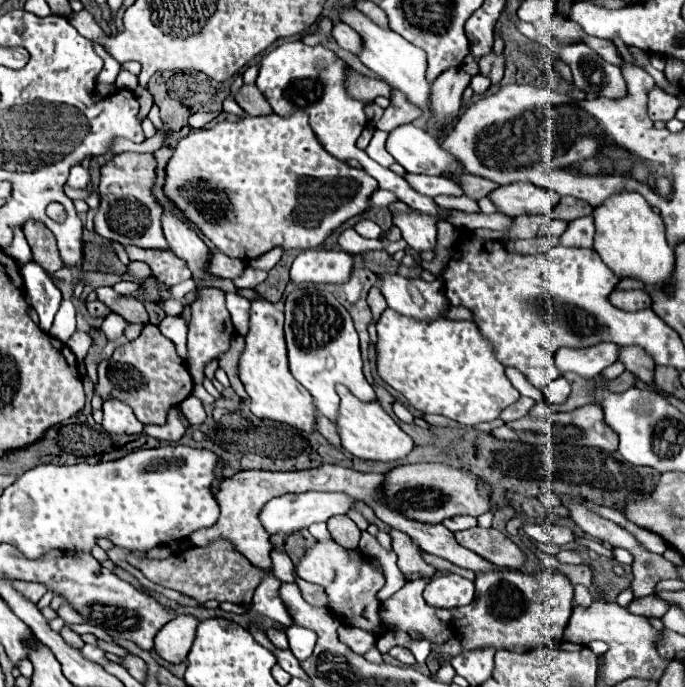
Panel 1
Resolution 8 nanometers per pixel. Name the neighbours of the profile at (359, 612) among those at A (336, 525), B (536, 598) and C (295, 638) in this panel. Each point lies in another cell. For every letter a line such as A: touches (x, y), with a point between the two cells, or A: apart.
A: touches (339, 543)
B: touches (382, 618)
C: apart

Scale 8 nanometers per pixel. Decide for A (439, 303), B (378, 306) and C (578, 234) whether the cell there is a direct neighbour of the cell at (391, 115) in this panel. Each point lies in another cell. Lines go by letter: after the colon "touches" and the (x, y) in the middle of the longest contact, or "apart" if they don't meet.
A: apart
B: apart
C: apart

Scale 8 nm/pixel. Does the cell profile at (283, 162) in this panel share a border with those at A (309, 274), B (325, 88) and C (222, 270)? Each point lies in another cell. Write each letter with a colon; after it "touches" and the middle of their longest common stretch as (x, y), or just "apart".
A: touches (309, 248)
B: touches (312, 132)
C: touches (231, 256)

